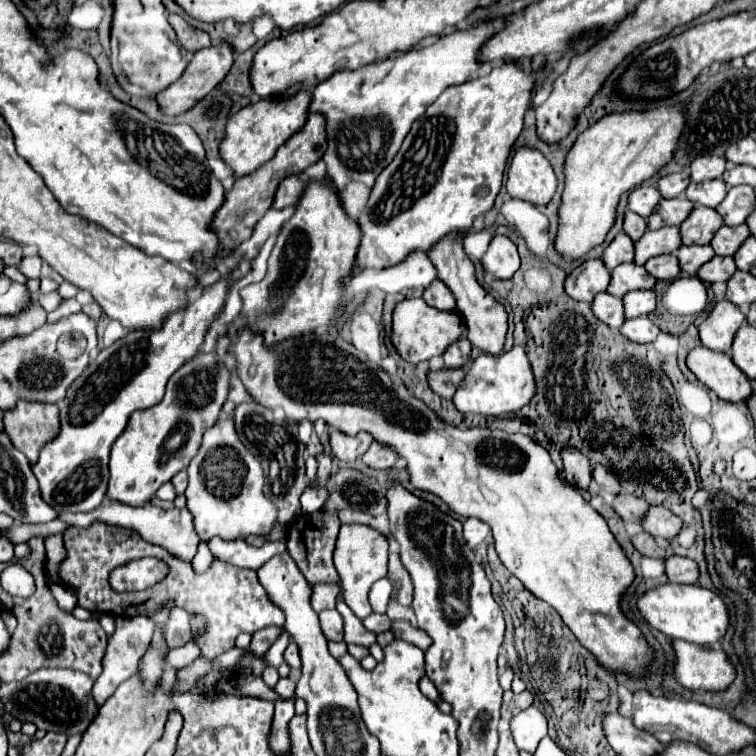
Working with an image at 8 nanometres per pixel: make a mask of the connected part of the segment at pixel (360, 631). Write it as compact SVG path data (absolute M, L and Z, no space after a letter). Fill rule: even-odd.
M341 597L337 599L337 611L341 613L341 617L345 621L345 643L357 643L357 645L365 645L365 647L371 647L373 643L377 643L377 635L373 631L367 631L361 625L357 615L351 613L351 609L345 605L345 601Z

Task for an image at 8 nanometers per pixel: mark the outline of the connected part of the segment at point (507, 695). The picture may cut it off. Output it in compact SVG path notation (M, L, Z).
M511 689L503 693L503 705L501 705L501 719L505 719L507 723L513 719L513 715L521 713L523 709L527 709L533 703L533 695L529 691L523 693L513 693Z

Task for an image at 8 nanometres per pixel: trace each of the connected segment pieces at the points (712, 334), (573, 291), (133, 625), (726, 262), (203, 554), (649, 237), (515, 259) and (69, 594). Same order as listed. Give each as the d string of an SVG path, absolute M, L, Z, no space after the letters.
M723 299L713 307L711 315L699 325L701 343L713 351L729 353L733 335L743 323L745 323L745 315L741 313L741 309L729 303L727 299Z
M601 259L585 261L571 271L565 279L565 291L577 301L593 301L597 293L607 291L611 271L601 263Z
M117 617L115 625L117 625L117 629L109 637L107 653L103 657L103 673L97 677L97 681L93 685L93 699L99 705L103 705L115 693L119 683L123 683L133 673L137 673L141 655L145 655L149 643L151 643L151 637L153 637L153 623L147 617Z
M713 257L699 269L697 277L701 277L705 283L717 283L717 281L729 281L735 271L737 265L733 257Z
M201 541L197 549L197 555L195 555L193 561L191 561L193 567L195 567L195 569L205 569L205 567L211 565L211 559L213 559L213 555L211 555L211 551L207 549L207 543Z
M661 227L657 231L647 231L637 243L635 243L635 263L645 265L647 259L663 255L663 253L675 253L681 247L681 235L679 227Z
M495 235L481 263L485 271L495 273L499 279L513 277L513 273L519 269L519 253L515 243L507 235Z
M48 582L48 587L58 606L67 612L72 612L77 606L77 596L75 591L66 586L64 583L51 583Z

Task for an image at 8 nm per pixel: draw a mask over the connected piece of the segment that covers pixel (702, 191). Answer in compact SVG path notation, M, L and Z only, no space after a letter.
M723 175L717 179L709 179L705 183L691 183L685 191L685 197L697 205L705 207L717 207L727 195L727 185L723 181Z

